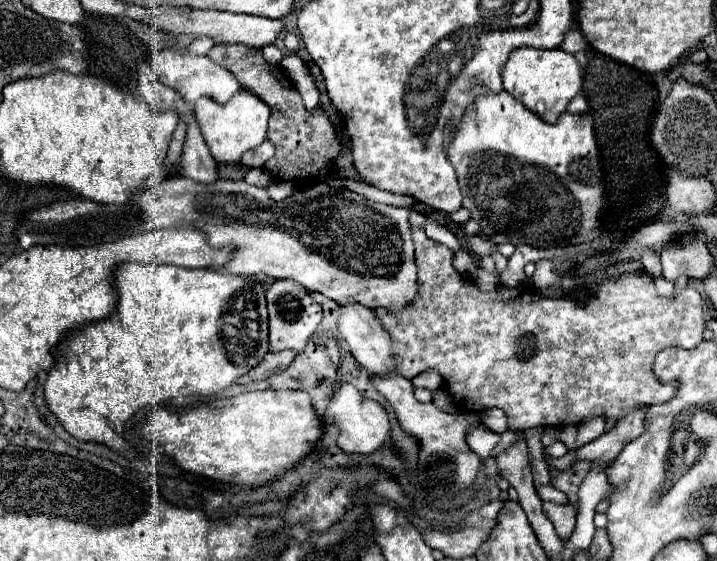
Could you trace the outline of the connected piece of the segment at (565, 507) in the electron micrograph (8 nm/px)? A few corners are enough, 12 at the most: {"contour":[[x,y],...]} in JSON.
{"contour":[[544,502],[544,514],[560,540],[574,530],[574,506]]}

